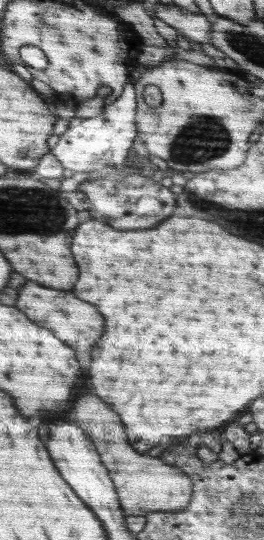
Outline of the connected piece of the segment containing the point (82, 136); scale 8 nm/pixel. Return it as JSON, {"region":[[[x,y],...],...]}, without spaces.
{"region":[[[133,84],[127,85],[123,89],[122,97],[105,105],[101,114],[93,118],[69,119],[68,130],[59,137],[51,153],[59,159],[64,168],[73,173],[103,170],[105,166],[115,169],[125,168],[123,164],[138,132],[135,130],[135,110],[138,110],[137,91]]]}

